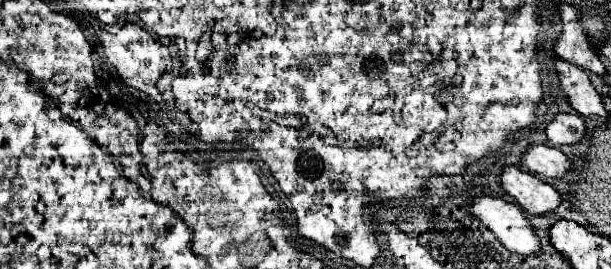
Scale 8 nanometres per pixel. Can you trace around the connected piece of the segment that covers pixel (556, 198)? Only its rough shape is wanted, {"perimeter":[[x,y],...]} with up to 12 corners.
{"perimeter":[[516,166],[502,188],[534,216],[556,212],[562,196]]}

